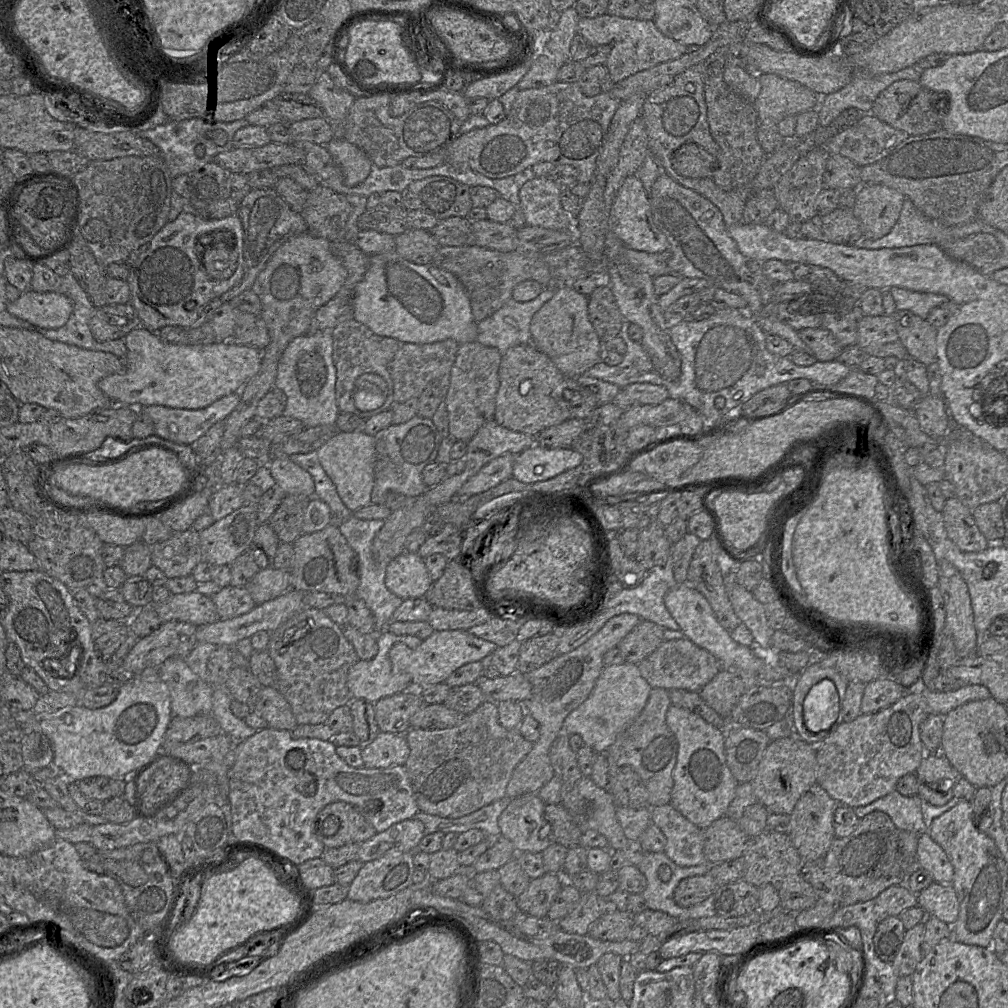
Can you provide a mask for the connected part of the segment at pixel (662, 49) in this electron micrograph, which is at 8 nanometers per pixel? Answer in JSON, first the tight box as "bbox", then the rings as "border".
{"bbox":[577,12,689,83],"border":[[[607,12],[594,18],[580,17],[577,33],[582,35],[592,47],[599,45],[611,47],[605,65],[613,83],[660,63],[677,59],[689,51],[687,46],[664,35],[653,20],[622,18]]]}

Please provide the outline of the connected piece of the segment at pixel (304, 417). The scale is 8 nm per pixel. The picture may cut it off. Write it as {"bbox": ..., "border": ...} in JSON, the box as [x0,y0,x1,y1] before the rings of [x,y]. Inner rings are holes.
{"bbox":[275,330,340,428],"border":[[[332,330],[295,337],[282,353],[277,367],[275,386],[286,395],[282,415],[300,420],[306,428],[335,425],[340,413],[336,397],[336,369],[332,358]]]}

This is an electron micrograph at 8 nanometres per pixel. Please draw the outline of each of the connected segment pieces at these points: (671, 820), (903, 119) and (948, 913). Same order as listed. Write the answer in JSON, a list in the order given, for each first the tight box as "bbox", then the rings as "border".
[{"bbox":[651,804,706,867],"border":[[[671,804],[651,808],[652,823],[659,827],[666,838],[664,853],[681,867],[696,866],[706,863],[703,852],[703,830],[690,822]]]},{"bbox":[870,80,949,136],"border":[[[899,80],[879,94],[870,113],[909,136],[917,136],[942,128],[949,106],[947,94],[925,88],[919,81]]]},{"bbox":[917,881,959,925],"border":[[[935,881],[917,895],[918,906],[948,925],[958,918],[959,902],[952,885],[940,885]]]}]

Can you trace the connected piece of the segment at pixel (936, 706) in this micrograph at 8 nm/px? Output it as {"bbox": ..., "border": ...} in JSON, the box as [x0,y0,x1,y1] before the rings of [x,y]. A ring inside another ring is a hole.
{"bbox":[923,684,991,717],"border":[[[971,684],[948,692],[923,690],[923,696],[928,707],[928,714],[938,714],[944,717],[958,706],[987,699],[991,697],[991,694],[985,686]]]}

